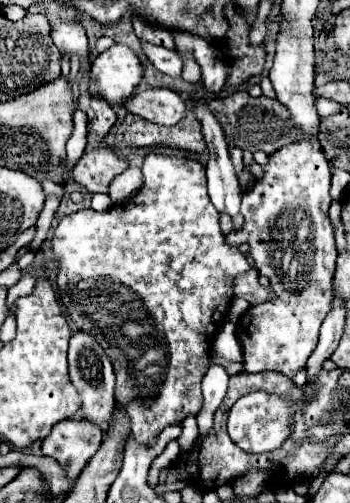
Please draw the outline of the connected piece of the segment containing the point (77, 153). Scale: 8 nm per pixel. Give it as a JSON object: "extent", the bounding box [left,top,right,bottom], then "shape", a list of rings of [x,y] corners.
{"extent":[67,109,87,177],"shape":[[[77,109],[75,115],[73,115],[73,123],[75,123],[73,135],[67,141],[67,177],[69,177],[69,169],[79,161],[79,157],[83,155],[85,145],[87,145],[87,117],[85,117],[85,111]]]}

